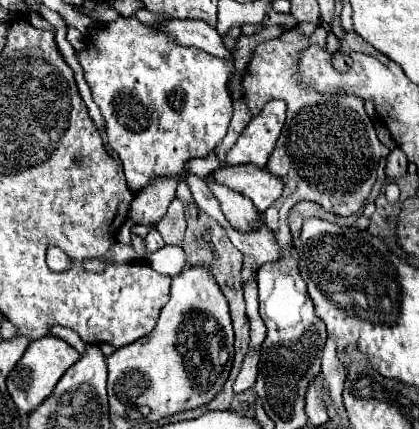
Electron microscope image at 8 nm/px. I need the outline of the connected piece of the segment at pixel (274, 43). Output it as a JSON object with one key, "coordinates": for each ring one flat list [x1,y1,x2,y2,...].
{"coordinates":[[322,25,316,27,310,37,294,27,276,39,260,43,242,81,244,99,248,101,252,115,258,115,272,99,284,99,288,105,286,129,282,131,276,149,266,165,266,169,272,171,272,175,280,177,284,183,280,199,264,213,264,223,280,247,280,257,274,263,288,257,292,251,292,235,286,221,292,205,306,199,342,217,358,213,364,207,364,201,368,199,376,181,378,161,390,153,390,149,384,147,376,137,374,123,366,115,364,101,360,97,318,93,298,79,296,65,300,53,312,43,326,45,326,29]]}

